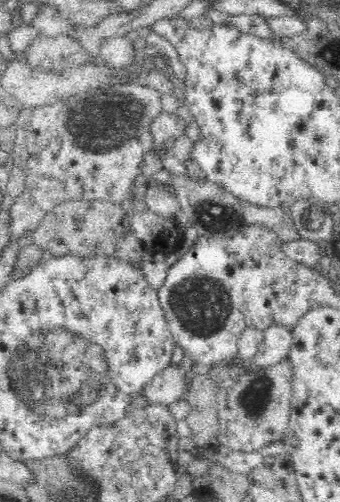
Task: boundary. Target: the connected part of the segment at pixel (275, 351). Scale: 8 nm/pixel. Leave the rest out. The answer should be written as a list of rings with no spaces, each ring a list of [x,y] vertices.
[[[273,323],[265,329],[263,341],[255,357],[246,361],[247,369],[259,369],[285,360],[290,354],[292,345],[292,329],[281,323]]]

